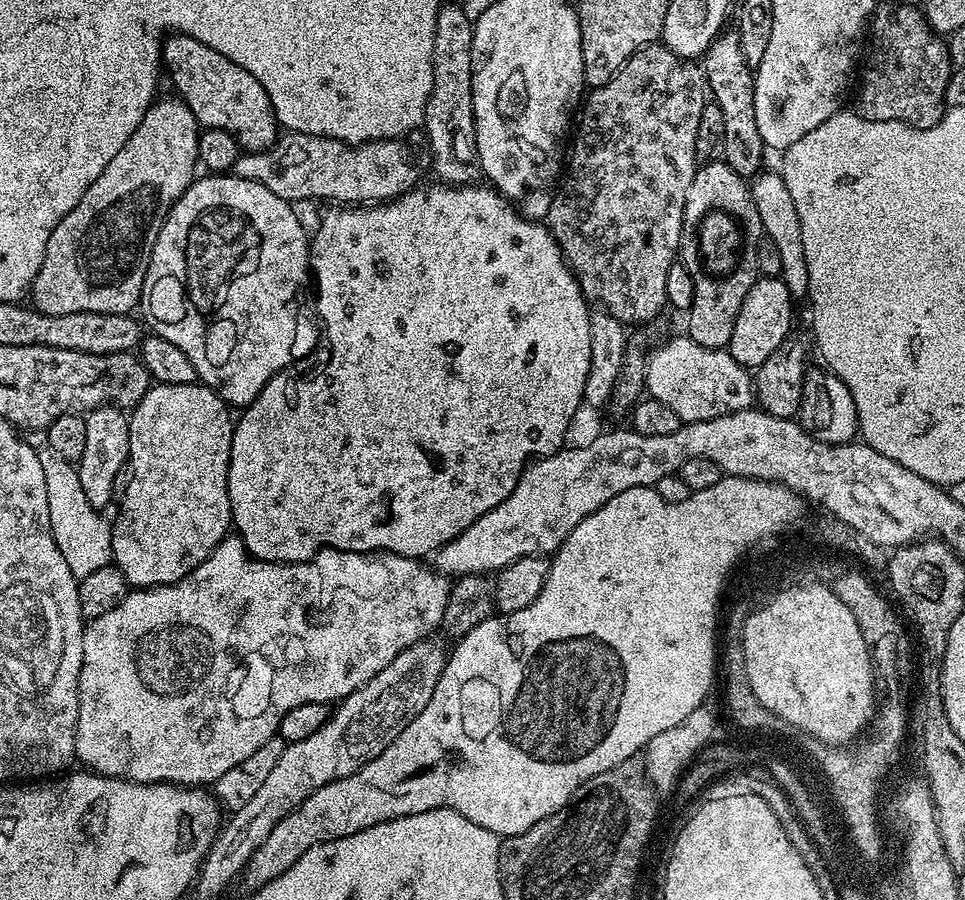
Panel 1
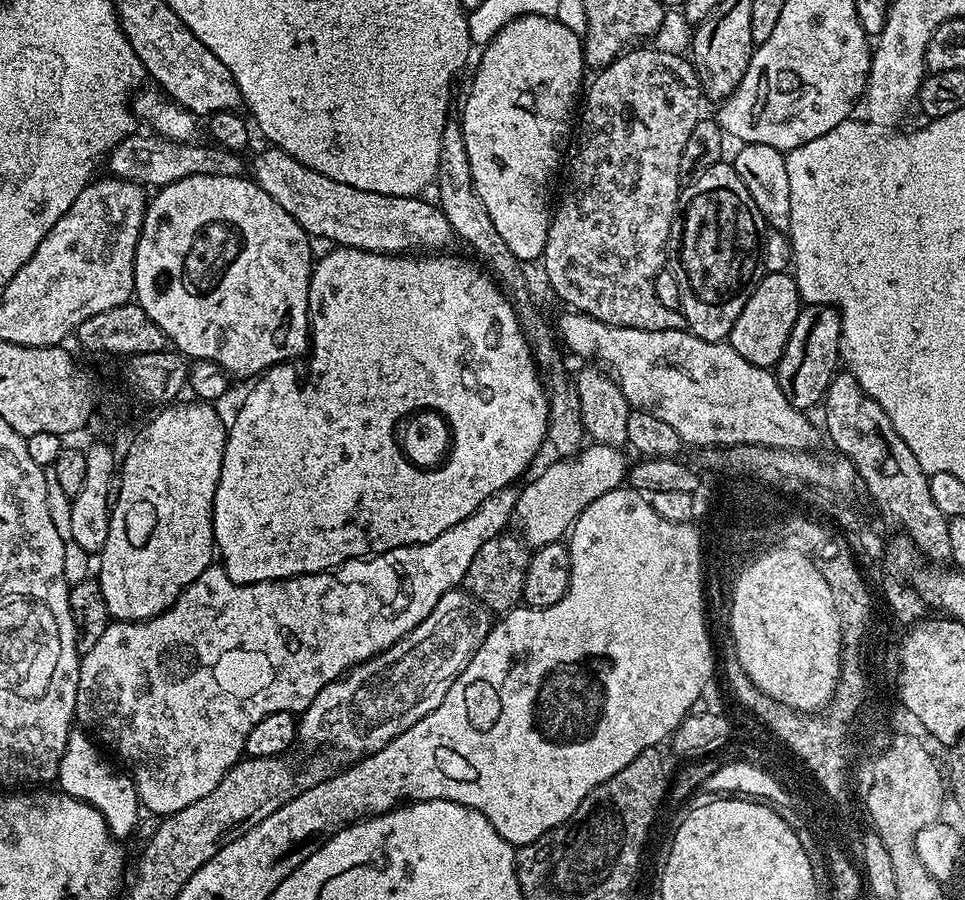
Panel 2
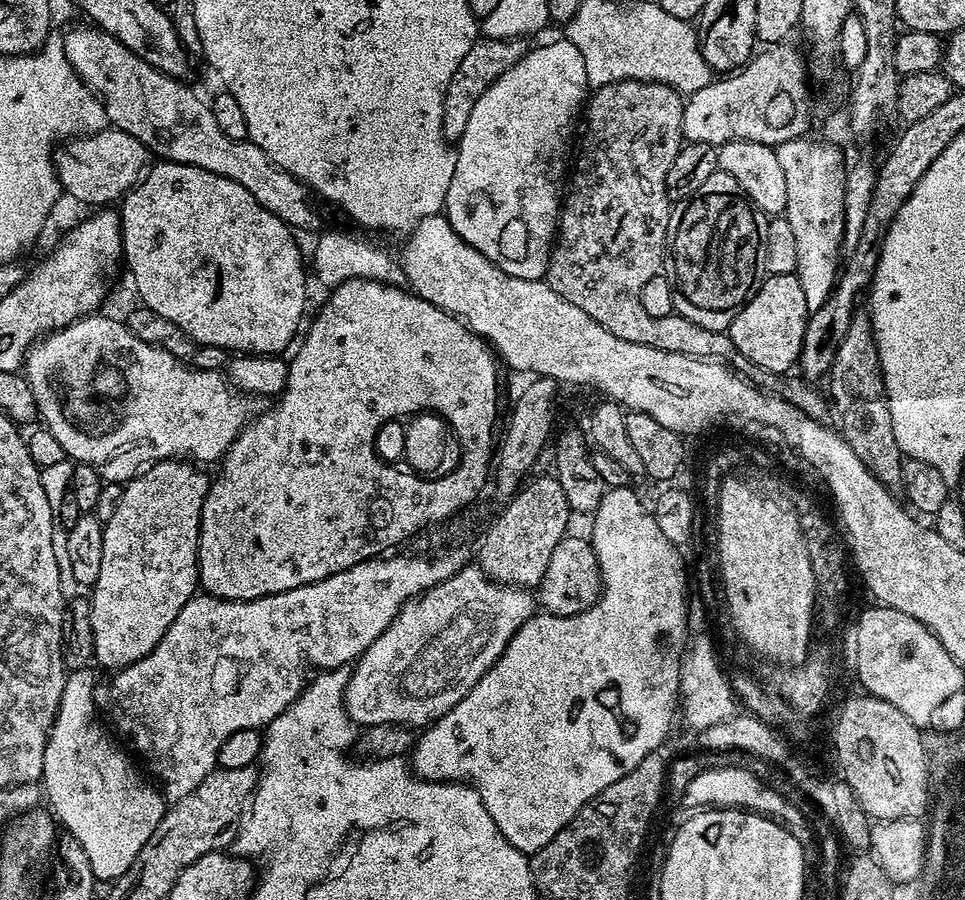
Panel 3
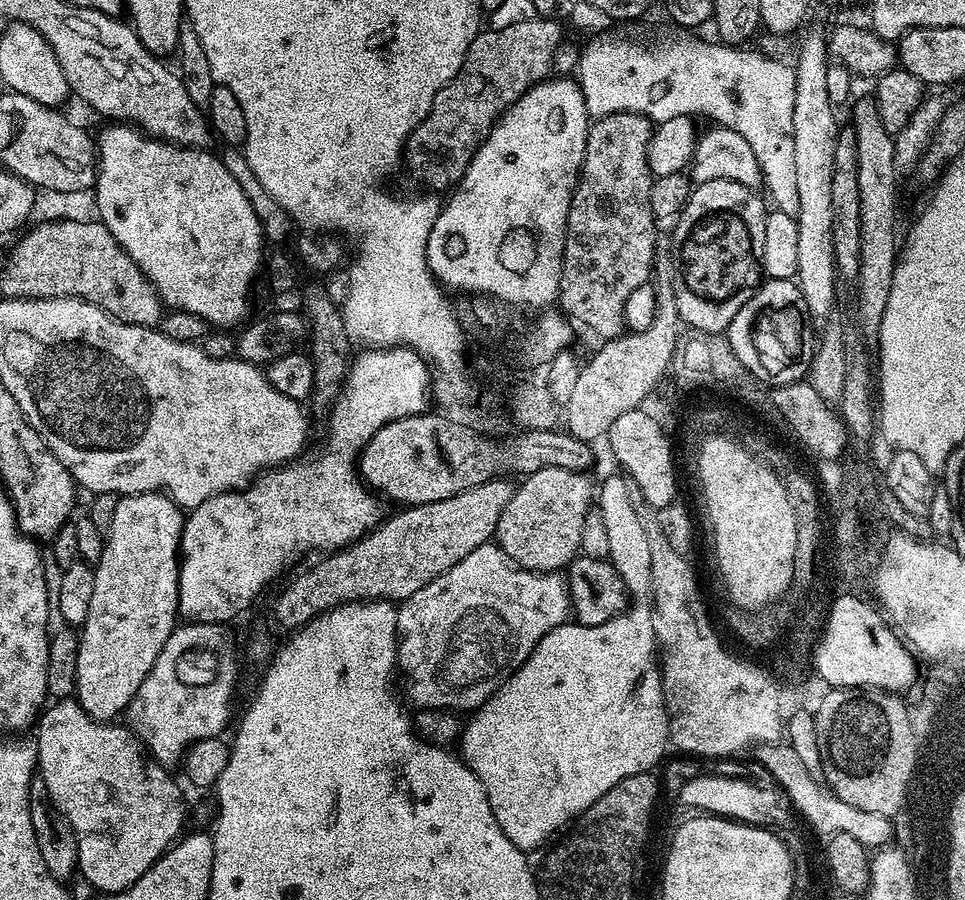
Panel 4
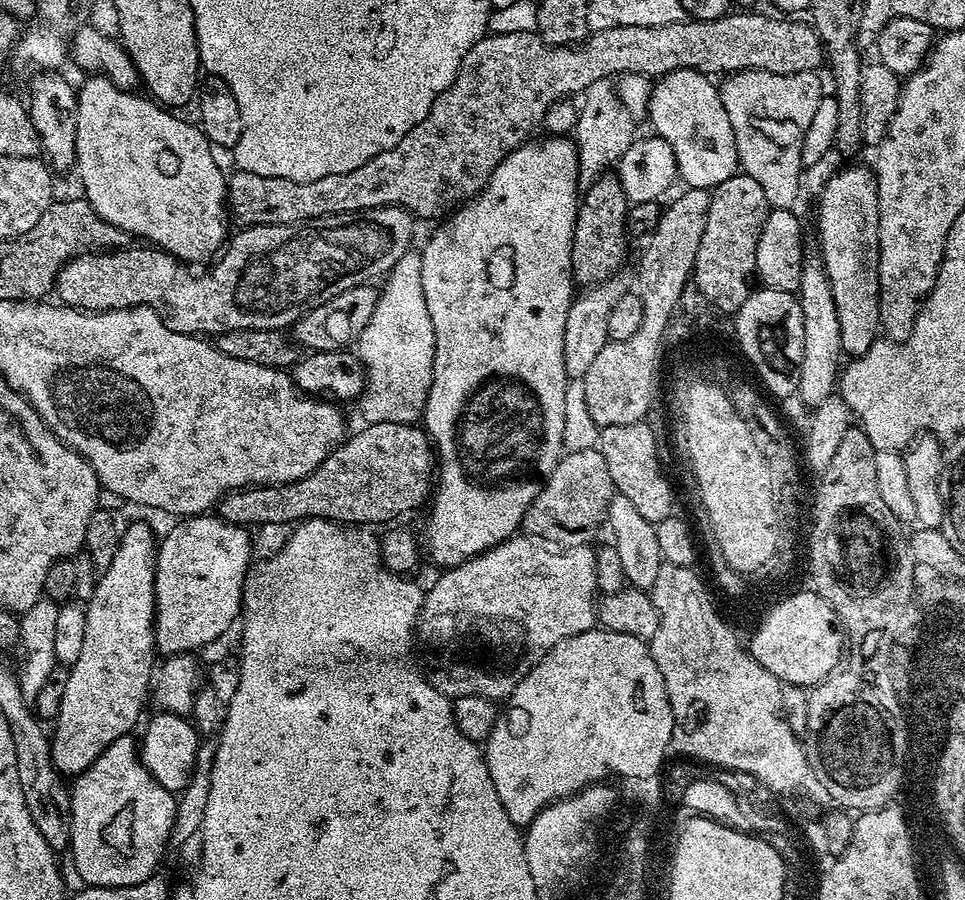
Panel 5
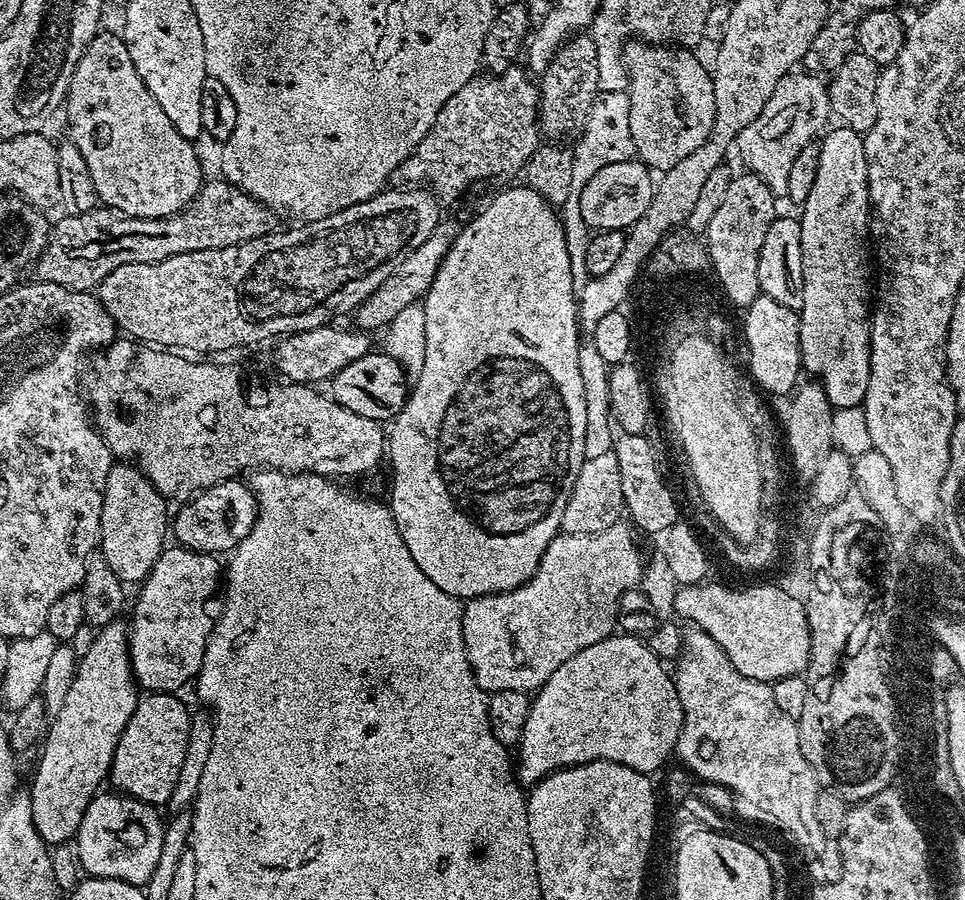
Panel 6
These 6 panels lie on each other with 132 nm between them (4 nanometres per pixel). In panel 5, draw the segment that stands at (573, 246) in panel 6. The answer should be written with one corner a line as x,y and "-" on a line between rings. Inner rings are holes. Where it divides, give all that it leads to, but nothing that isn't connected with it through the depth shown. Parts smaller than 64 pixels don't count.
611,77
592,83
584,90
582,99
584,100
579,105
574,143
579,154
580,188
585,189
607,169
604,167
615,165
636,139
636,120
622,102
619,89

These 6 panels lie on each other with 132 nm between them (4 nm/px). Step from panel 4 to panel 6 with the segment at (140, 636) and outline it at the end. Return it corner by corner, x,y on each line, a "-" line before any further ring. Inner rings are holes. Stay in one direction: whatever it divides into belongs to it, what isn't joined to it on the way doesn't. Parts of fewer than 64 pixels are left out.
120,618
109,620
95,633
96,637
89,642
88,649
82,652
76,665
74,682
70,682
70,690
66,694
66,702
62,702
62,710
51,717
39,749
40,761
32,776
30,799
34,826
49,846
60,844
63,840
71,841
75,837
82,814
86,814
86,806
90,806
97,792
101,791
103,784
100,783
109,779
118,738
122,738
122,730
126,730
126,722
130,722
130,714
134,714
136,709
138,685
132,675
132,659
128,653
129,625
122,621

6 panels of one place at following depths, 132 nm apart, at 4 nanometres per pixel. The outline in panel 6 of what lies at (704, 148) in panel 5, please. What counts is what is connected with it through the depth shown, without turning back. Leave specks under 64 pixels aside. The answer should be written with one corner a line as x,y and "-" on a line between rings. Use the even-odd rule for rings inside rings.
637,38
624,45
633,146
649,169
663,170
682,162
686,154
694,154
706,142
714,126
712,73
692,55
696,54
684,47
649,46

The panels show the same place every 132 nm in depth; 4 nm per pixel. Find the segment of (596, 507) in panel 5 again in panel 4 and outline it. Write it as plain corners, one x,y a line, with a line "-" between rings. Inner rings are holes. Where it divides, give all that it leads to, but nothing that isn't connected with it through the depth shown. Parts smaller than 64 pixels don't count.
543,467
525,477
498,520
495,543
519,568
532,572
565,569
581,549
584,522
596,496
595,483
583,472

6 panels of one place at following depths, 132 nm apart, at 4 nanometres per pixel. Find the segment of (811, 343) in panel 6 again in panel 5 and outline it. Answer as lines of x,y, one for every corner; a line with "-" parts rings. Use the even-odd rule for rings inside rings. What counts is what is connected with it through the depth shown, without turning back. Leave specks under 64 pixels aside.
844,168
836,172
824,184
820,192
820,205
816,208
816,228
820,231
819,255
830,278
834,294
834,306
838,310
838,322
844,352
852,358
863,356
881,335
880,327
880,243
878,242
878,194
873,173
864,168

